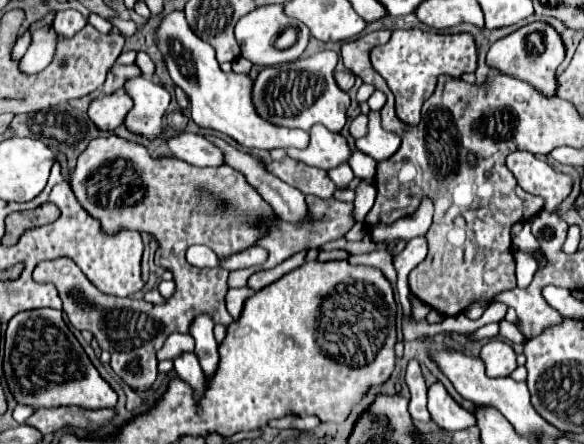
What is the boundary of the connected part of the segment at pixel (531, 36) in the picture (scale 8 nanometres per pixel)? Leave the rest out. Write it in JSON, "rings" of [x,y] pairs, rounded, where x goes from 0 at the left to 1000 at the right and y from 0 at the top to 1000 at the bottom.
{"rings":[[[913,47],[878,70],[875,79],[848,92],[834,119],[834,146],[854,155],[875,173],[909,187],[933,214],[950,214],[950,155],[967,133],[967,97],[961,79],[933,47]]]}

